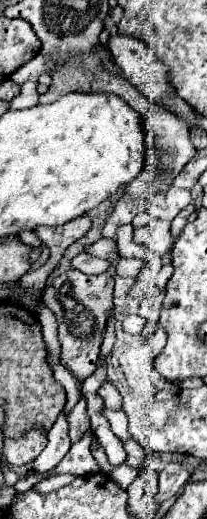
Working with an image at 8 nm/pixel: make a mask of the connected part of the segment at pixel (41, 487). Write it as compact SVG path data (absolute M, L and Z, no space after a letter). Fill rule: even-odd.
M60 474L52 476L42 480L38 484L36 484L32 489L42 494L47 494L64 487L66 484L72 482L75 478L76 476L71 474Z

